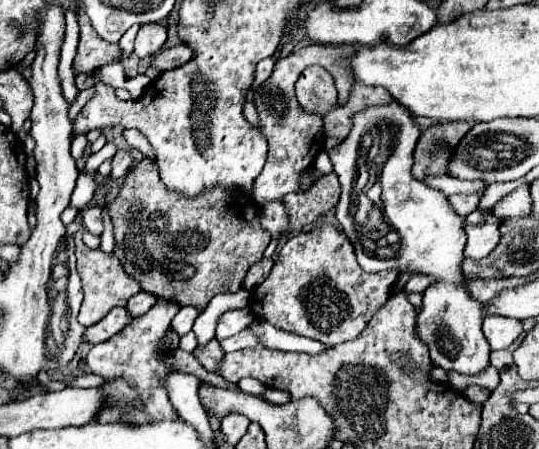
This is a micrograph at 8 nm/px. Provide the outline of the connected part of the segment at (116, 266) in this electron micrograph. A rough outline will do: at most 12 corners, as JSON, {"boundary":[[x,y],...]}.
{"boundary":[[76,233],[84,301],[90,327],[140,291],[114,255],[92,251]]}

